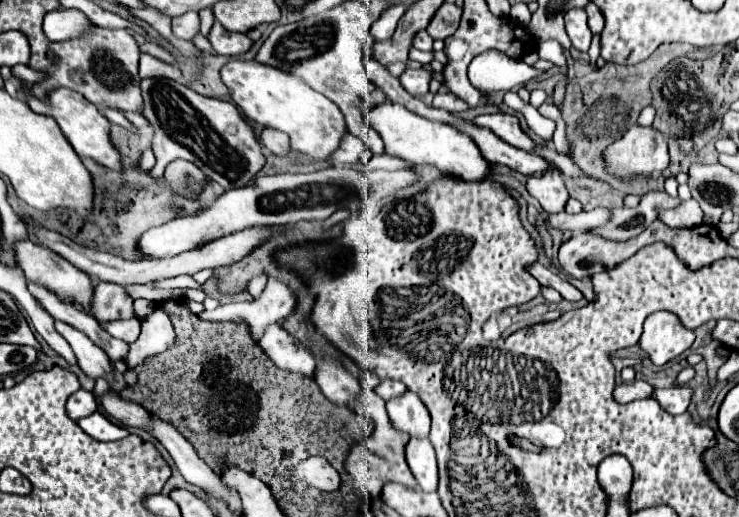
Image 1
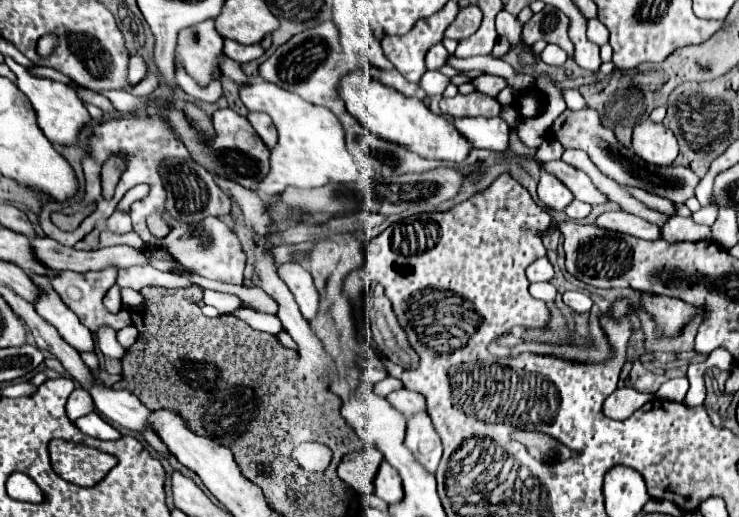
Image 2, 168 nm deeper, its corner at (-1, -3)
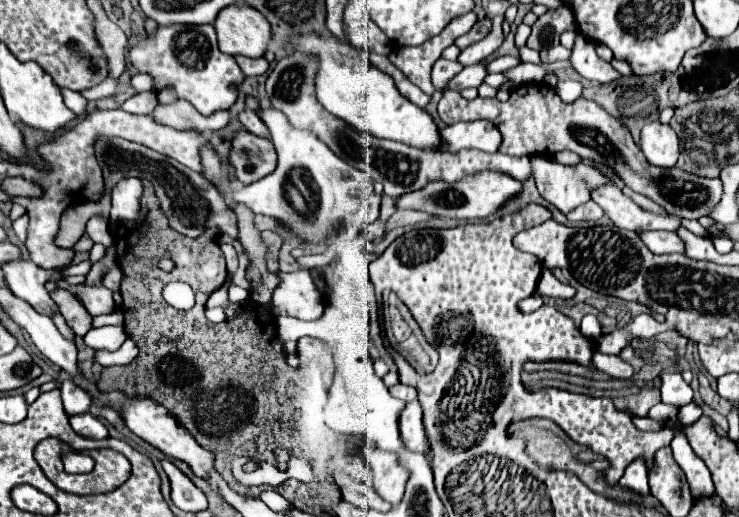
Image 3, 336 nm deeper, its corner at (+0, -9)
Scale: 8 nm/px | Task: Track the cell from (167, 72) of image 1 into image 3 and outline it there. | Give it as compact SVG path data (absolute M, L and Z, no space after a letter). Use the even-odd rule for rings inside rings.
M141 92L141 94L135 94L131 96L129 100L123 102L123 112L129 112L129 114L135 114L135 116L147 116L153 112L153 108L157 106L157 96L155 92Z

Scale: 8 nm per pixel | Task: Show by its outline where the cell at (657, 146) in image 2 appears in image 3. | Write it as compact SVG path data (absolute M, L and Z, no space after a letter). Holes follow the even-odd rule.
M655 120L641 130L641 150L653 166L671 168L679 156L679 138L669 124Z

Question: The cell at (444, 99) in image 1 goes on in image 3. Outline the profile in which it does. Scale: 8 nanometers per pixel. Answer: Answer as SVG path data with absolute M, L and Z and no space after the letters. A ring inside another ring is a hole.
M547 84L517 86L511 90L511 96L507 102L499 102L497 98L465 100L459 92L447 90L443 92L443 98L439 102L439 118L445 124L455 124L461 120L479 120L479 118L491 120L503 136L501 146L499 146L501 154L553 156L555 152L561 152L561 150L573 150L581 158L589 158L597 164L607 164L619 174L619 178L625 180L625 184L631 190L651 198L667 214L673 214L679 218L699 220L707 216L713 210L713 206L721 200L721 194L723 194L723 182L719 178L709 180L709 178L699 178L695 174L689 174L681 168L651 166L647 158L643 156L641 148L633 142L627 126L621 124L621 120L607 114L599 104L583 96L567 104Z

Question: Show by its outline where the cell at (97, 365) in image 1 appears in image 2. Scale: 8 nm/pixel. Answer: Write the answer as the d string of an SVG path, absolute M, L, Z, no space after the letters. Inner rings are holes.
M30 274L30 276L34 280L34 284L38 284L40 290L42 290L38 302L34 304L36 312L48 324L52 324L58 330L58 334L64 338L64 342L68 342L72 348L76 348L78 352L94 352L94 336L92 336L92 332L60 300L60 296L52 290L50 280L46 276L36 276L36 274Z

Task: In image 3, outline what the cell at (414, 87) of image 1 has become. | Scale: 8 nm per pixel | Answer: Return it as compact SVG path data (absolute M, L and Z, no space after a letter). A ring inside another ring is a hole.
M475 64L475 66L467 66L459 72L459 76L455 76L455 80L451 80L451 84L447 88L455 88L455 90L463 90L463 88L479 88L487 76L487 64Z

